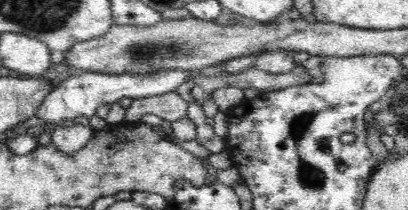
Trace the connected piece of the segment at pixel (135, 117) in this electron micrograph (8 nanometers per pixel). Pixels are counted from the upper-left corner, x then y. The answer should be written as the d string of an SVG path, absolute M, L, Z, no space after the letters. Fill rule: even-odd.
M177 92L133 99L124 121L137 123L145 114L154 114L163 120L175 122L187 117L187 101Z

